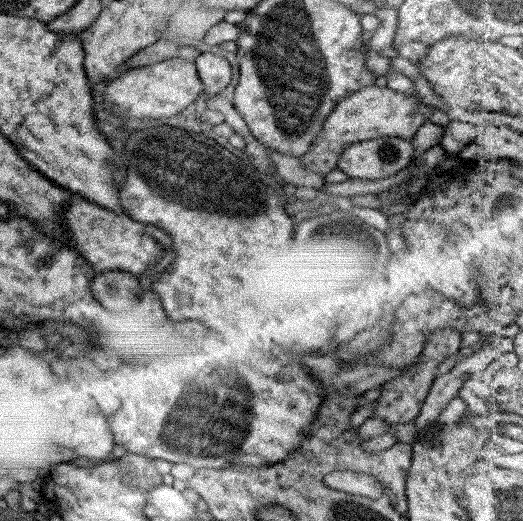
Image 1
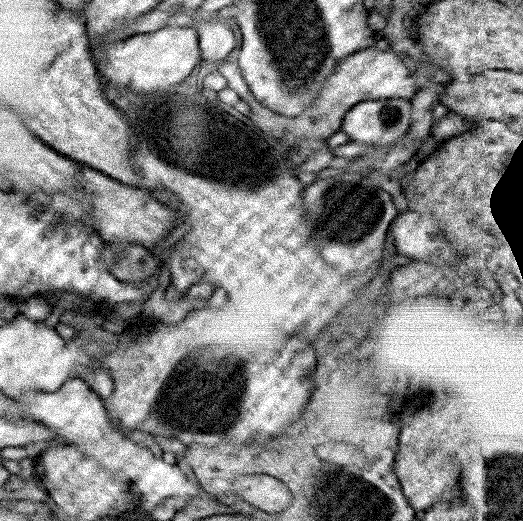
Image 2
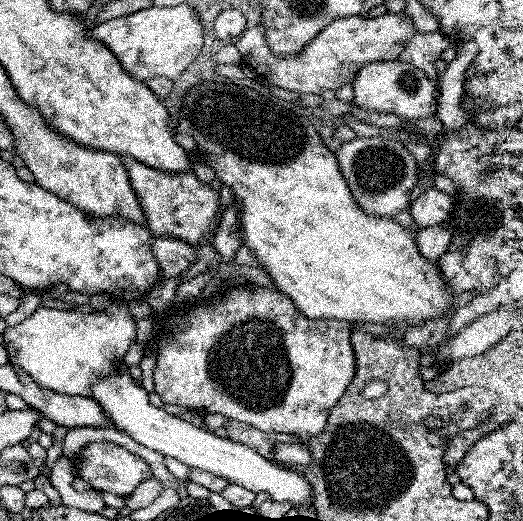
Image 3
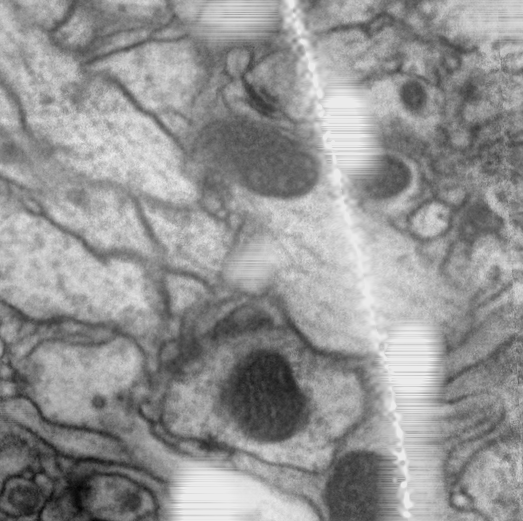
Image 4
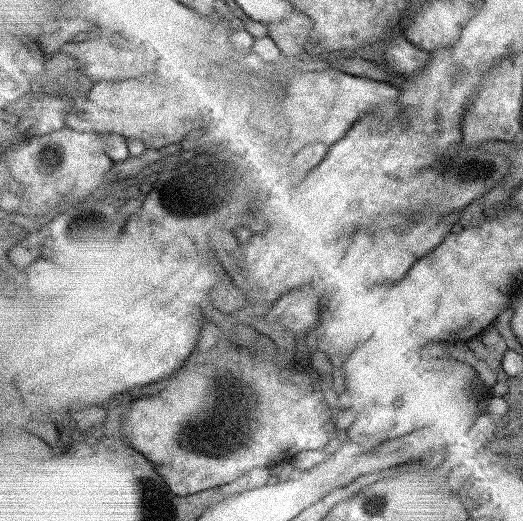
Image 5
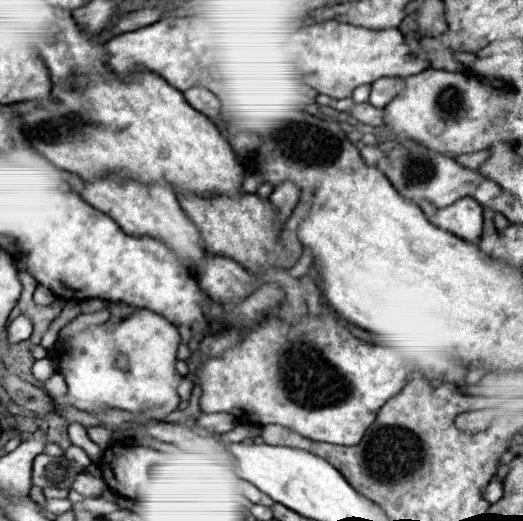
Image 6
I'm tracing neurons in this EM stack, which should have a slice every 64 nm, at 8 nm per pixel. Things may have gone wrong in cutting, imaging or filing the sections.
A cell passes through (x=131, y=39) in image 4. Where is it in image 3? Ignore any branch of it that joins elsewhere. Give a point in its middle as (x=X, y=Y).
(x=118, y=8)

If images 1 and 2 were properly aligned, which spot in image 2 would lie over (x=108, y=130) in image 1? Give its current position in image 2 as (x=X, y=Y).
(x=111, y=98)

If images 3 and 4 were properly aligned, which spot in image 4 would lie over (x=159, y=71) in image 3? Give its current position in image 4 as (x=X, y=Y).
(x=166, y=102)

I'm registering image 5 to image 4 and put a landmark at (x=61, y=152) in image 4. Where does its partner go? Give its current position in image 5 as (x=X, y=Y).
(x=427, y=173)

